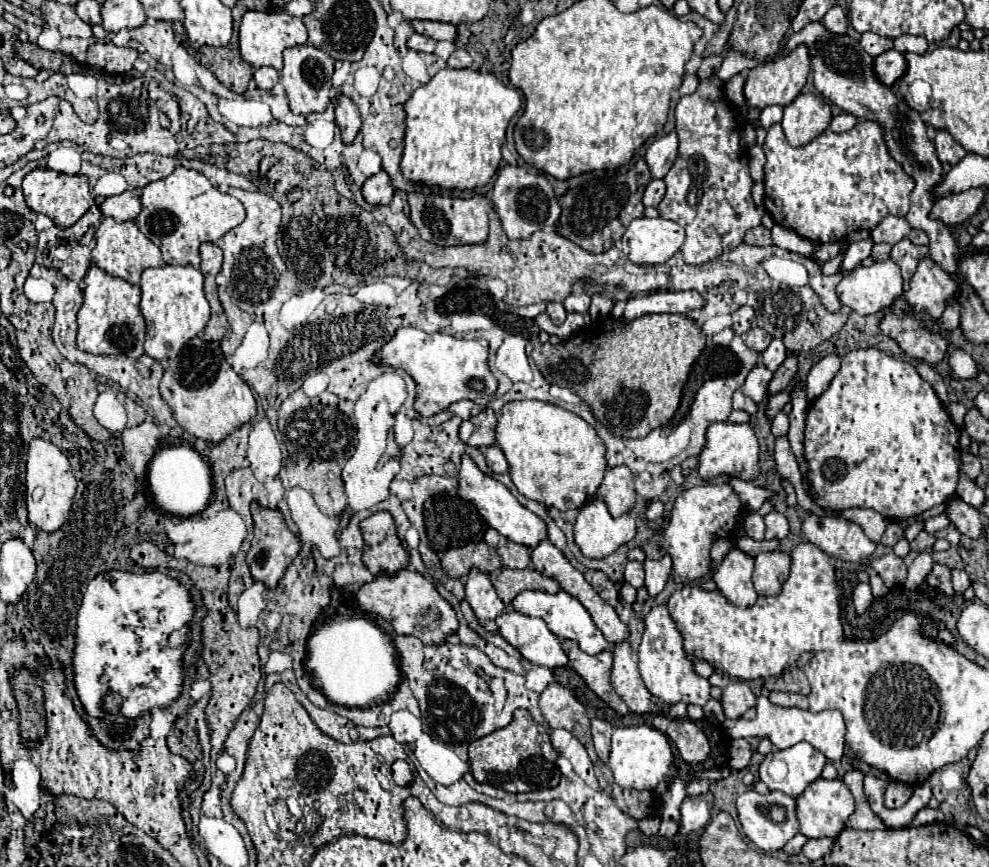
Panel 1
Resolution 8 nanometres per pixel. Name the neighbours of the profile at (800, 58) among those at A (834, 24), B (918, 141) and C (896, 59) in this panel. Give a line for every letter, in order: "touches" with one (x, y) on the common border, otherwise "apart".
A: apart
B: touches (808, 51)
C: apart

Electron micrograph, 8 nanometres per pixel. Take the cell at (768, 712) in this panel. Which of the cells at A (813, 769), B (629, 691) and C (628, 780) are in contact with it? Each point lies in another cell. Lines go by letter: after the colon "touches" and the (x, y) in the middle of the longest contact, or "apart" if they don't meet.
A: touches (808, 743)
B: apart
C: apart

